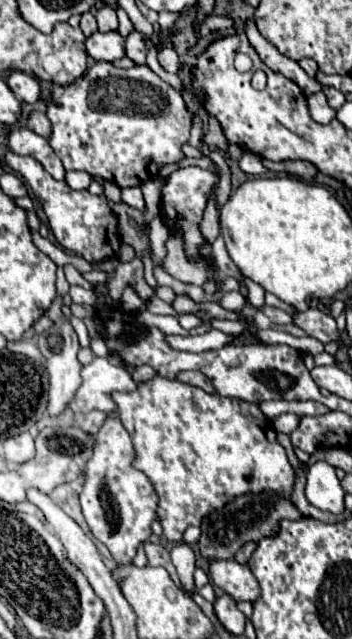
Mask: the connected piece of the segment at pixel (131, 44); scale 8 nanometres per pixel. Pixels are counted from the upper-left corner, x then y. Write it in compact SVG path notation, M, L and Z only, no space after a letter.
M134 31L126 37L124 49L126 49L126 57L130 57L134 63L144 63L146 61L146 47L144 47L138 31Z

